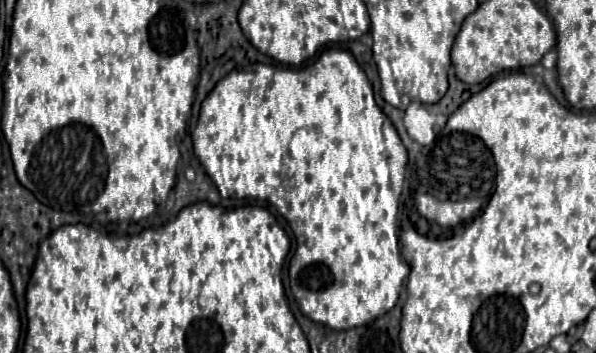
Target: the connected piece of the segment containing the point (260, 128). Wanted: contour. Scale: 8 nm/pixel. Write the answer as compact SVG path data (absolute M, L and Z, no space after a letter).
M327 49L327 51L323 51L321 53L321 57L313 63L313 65L307 65L307 67L301 67L301 69L289 69L289 67L277 67L277 65L263 65L263 63L255 63L255 65L249 65L249 67L245 67L245 69L235 69L233 73L229 73L229 77L223 77L217 85L215 85L215 89L207 95L207 99L203 101L203 105L201 105L201 115L199 115L199 123L197 123L197 127L195 127L195 131L193 131L193 151L195 151L195 155L199 157L199 161L201 161L201 167L205 169L205 173L213 179L213 183L217 185L217 189L219 189L219 193L221 193L221 197L233 197L233 199L265 199L267 203L271 203L271 205L275 205L275 209L289 221L289 225L291 225L291 229L293 229L293 233L295 233L295 241L297 241L297 251L295 251L295 255L291 257L291 263L289 263L289 279L291 279L291 291L293 291L293 295L295 295L295 299L297 299L297 303L299 303L299 307L301 307L301 311L303 311L303 315L307 315L311 321L315 321L315 323L321 323L321 325L327 325L327 327L331 327L331 329L335 329L335 331L343 331L343 329L353 329L353 327L359 327L359 325L367 325L369 321L375 321L377 317L381 317L381 315L385 315L387 311L391 311L393 307L395 307L395 303L397 303L397 299L399 299L399 291L401 291L401 285L403 285L403 279L409 275L409 265L403 261L403 257L401 257L401 253L399 253L399 245L397 245L397 209L399 209L399 195L401 195L401 189L403 189L403 177L405 177L405 165L408 162L408 154L407 149L403 147L403 143L401 143L401 139L399 139L399 135L397 135L397 131L395 131L395 127L393 127L393 123L387 119L387 115L383 115L381 113L381 109L377 107L377 103L375 103L375 99L373 99L373 87L371 87L371 83L369 83L369 79L367 79L367 75L363 73L363 69L357 65L357 61L353 59L353 55L349 53L349 51L345 51L345 49Z

